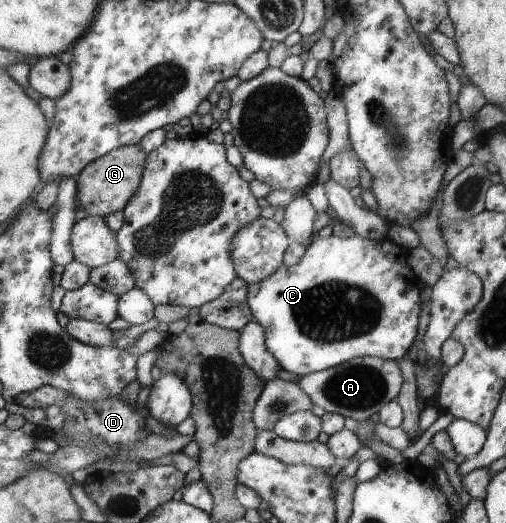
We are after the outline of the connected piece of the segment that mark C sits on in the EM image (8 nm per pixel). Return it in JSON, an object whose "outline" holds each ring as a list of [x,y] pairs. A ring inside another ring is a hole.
{"outline":[[[335,235],[327,238],[315,236],[309,241],[305,254],[295,266],[281,264],[273,274],[255,282],[255,284],[248,284],[246,288],[248,289],[247,304],[249,304],[253,320],[259,322],[265,328],[265,344],[268,346],[269,352],[277,358],[283,370],[295,374],[298,378],[343,364],[356,357],[371,356],[398,361],[411,348],[411,344],[417,336],[417,322],[419,322],[419,310],[421,310],[421,306],[419,306],[419,286],[415,290],[415,274],[413,274],[411,266],[407,266],[407,252],[389,238],[374,241],[357,235],[345,238]]]}

